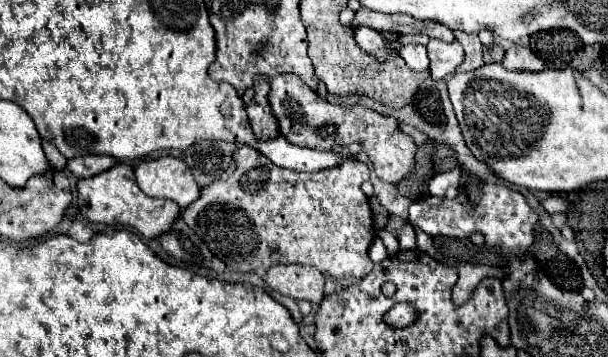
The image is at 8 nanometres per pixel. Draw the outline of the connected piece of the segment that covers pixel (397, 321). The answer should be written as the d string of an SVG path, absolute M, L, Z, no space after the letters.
M395 303L395 307L391 307L391 311L383 315L383 321L395 329L403 329L415 323L415 319L419 319L419 313L415 311L415 307L411 307L411 303Z

